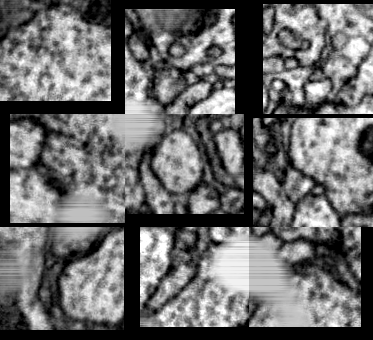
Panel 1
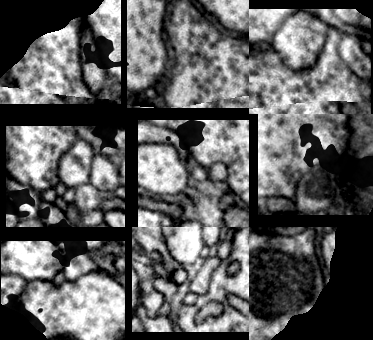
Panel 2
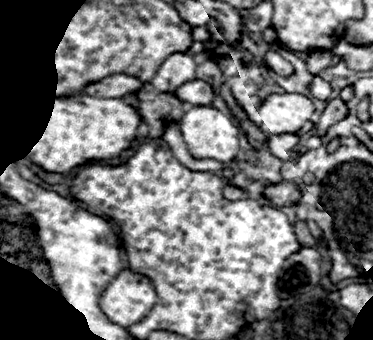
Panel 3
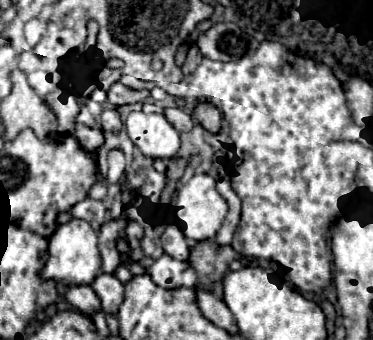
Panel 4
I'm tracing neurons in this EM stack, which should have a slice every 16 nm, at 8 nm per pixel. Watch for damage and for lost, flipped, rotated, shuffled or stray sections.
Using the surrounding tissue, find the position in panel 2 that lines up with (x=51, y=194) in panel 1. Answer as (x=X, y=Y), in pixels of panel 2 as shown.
(x=242, y=26)

